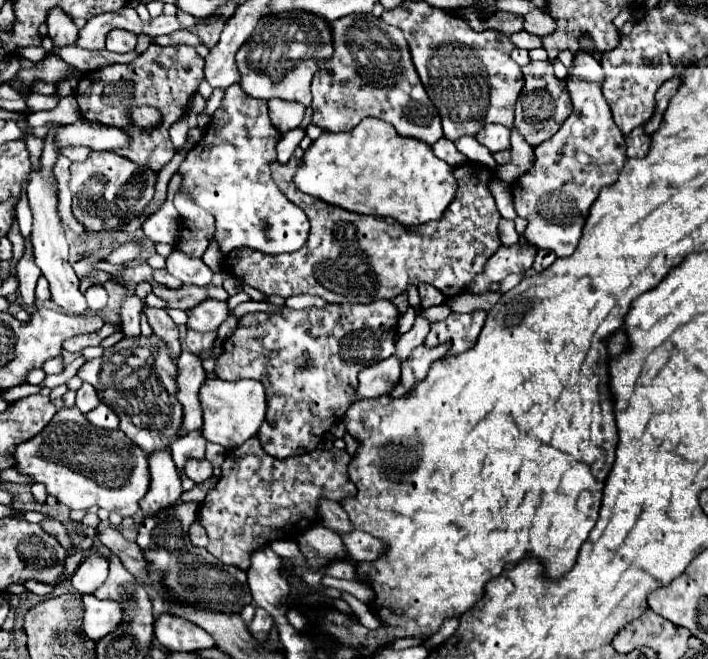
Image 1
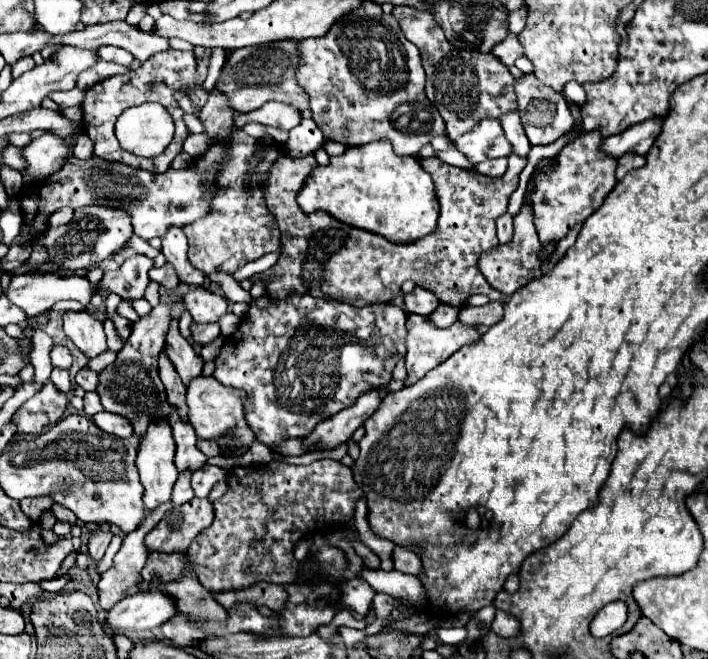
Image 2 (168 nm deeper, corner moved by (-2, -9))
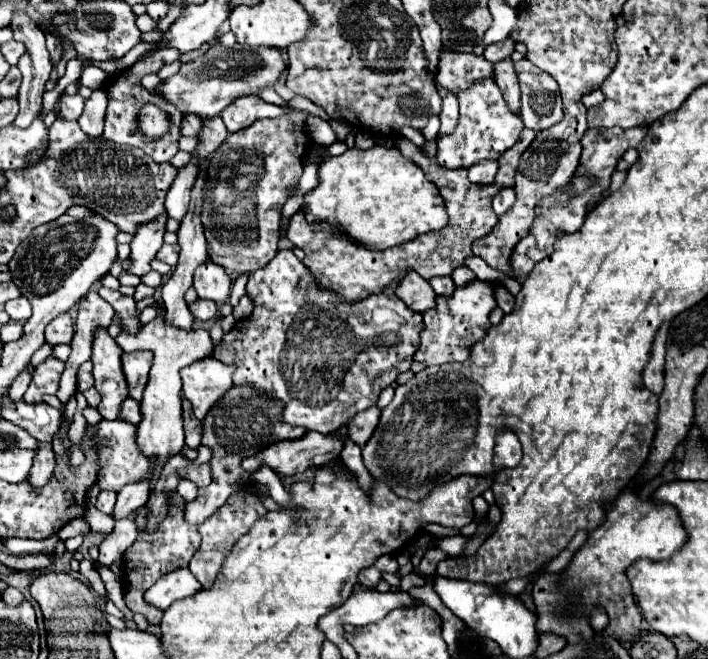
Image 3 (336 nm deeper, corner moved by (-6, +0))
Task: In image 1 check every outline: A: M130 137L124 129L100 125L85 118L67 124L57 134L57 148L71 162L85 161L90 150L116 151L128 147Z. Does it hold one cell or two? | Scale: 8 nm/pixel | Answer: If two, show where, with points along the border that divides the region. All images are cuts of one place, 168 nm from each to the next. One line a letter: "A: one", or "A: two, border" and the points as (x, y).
A: two, border (91, 149), (85, 145), (66, 145), (61, 150)

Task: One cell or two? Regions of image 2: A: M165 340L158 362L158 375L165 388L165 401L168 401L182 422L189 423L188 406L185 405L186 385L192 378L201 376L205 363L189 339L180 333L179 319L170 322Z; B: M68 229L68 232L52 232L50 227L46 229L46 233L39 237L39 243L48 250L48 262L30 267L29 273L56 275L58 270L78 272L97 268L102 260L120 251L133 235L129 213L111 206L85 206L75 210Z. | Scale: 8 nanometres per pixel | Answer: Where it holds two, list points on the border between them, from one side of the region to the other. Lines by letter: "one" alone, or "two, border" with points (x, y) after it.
A: two, border (164, 351), (175, 368), (185, 385)
B: one

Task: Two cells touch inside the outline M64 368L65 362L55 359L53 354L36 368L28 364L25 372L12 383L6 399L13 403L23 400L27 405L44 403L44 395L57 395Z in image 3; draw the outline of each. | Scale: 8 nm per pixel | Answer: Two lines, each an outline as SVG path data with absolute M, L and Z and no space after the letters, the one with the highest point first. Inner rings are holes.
M50 354L47 359L34 368L33 375L23 401L27 405L44 403L44 395L57 395L60 386L60 376L65 368L65 362L55 359Z
M28 364L25 372L22 372L20 376L16 377L10 390L7 391L7 400L13 403L23 400L24 393L28 390L33 372L34 367L31 364Z

